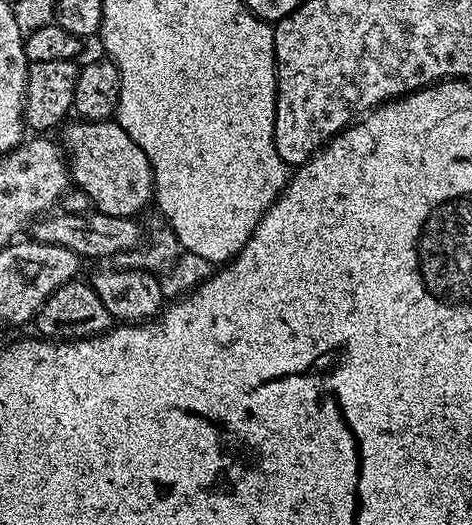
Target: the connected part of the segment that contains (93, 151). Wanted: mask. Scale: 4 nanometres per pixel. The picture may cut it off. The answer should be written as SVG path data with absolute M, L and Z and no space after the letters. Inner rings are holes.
M115 119L75 123L69 123L63 129L65 132L62 139L71 183L89 196L95 211L115 216L139 217L139 212L154 200L152 167L146 154L142 154L130 134L126 134L126 130L122 130Z

